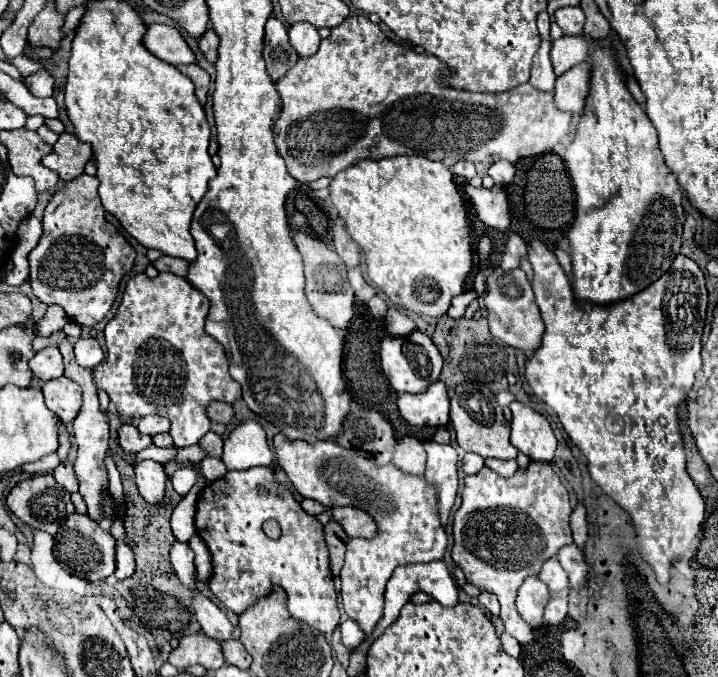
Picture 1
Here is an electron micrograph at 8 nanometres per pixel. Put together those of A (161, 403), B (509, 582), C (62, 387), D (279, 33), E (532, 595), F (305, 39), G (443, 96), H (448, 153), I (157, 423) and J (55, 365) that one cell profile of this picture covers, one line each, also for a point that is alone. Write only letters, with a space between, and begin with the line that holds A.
A
B
C
D
E
F
G H
I
J

